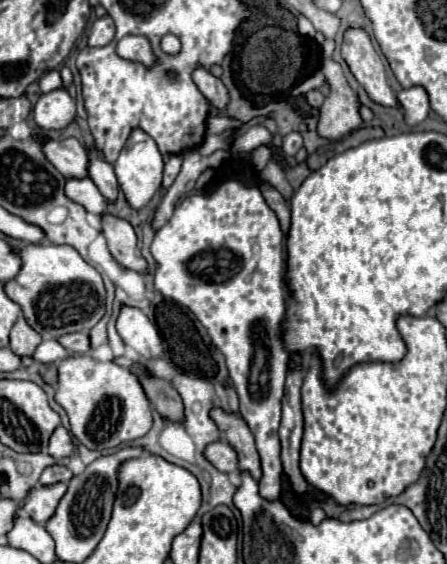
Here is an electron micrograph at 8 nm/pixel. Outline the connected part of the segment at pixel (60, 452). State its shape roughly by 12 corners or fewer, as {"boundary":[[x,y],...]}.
{"boundary":[[60,425],[50,437],[48,453],[54,459],[74,451],[68,431]]}

